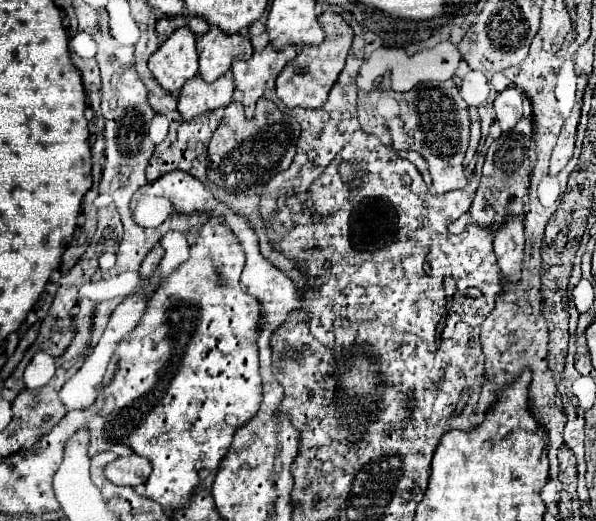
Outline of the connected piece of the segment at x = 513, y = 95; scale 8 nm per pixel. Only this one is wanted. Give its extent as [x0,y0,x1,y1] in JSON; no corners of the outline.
[494,87,522,131]

